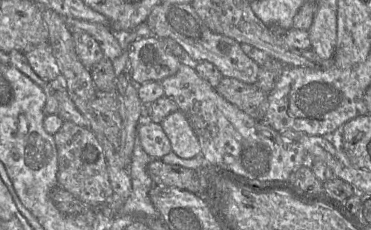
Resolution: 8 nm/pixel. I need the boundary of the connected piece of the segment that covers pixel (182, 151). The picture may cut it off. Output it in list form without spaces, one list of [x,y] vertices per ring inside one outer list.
[[[180,110],[168,115],[161,126],[170,141],[172,152],[177,156],[191,159],[201,153],[198,137]]]

